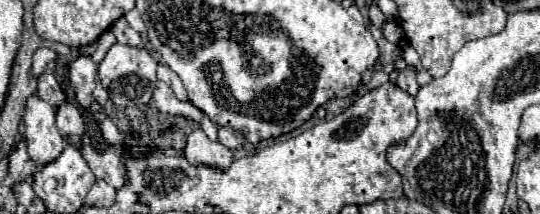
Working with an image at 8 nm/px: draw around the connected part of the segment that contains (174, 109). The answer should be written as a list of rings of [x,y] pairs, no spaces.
[[[158,81],[156,89],[154,89],[154,103],[156,103],[160,113],[168,113],[168,115],[176,115],[176,117],[184,117],[184,119],[196,121],[202,127],[202,131],[206,131],[206,135],[212,141],[216,141],[216,129],[218,127],[198,107],[192,107],[192,103],[178,101],[174,97],[172,89],[166,83],[162,83],[162,81]]]

